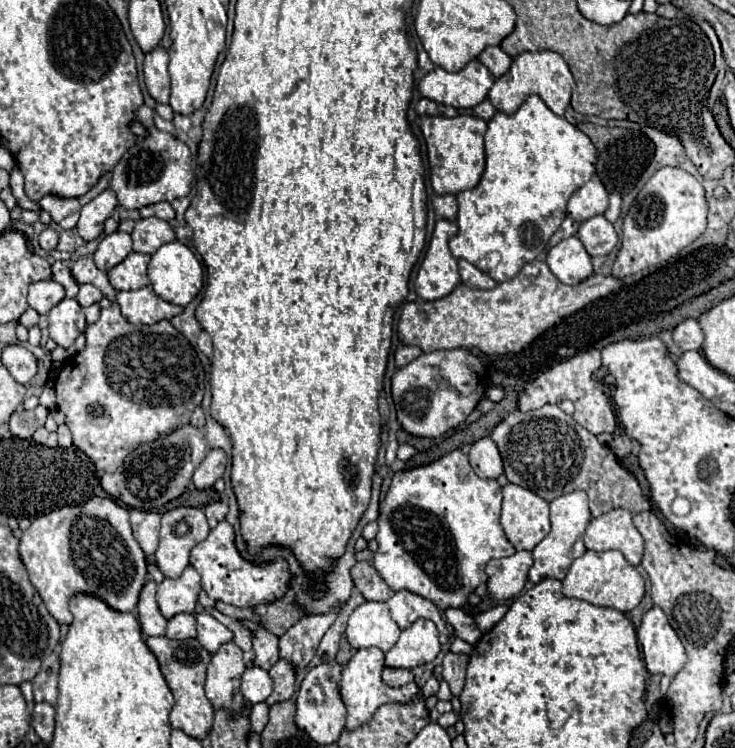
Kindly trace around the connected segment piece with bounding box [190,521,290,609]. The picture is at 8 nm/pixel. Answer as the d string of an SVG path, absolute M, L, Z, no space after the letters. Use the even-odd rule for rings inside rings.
M222 521L218 527L210 531L210 535L198 543L192 549L190 555L190 565L200 573L202 577L202 589L208 593L210 599L214 601L224 601L228 605L240 607L240 609L252 609L260 603L272 603L288 591L290 583L290 573L288 573L288 563L286 559L276 559L270 563L252 563L246 561L238 549L236 549L236 535L230 523Z

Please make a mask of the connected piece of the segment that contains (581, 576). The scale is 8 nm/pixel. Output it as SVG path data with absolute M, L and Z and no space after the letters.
M586 551L582 557L574 559L562 585L562 593L566 597L588 601L600 607L612 607L622 613L630 613L644 597L642 575L624 559L620 551Z

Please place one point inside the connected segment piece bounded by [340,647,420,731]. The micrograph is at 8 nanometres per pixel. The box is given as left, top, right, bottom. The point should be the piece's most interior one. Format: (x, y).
(362, 690)

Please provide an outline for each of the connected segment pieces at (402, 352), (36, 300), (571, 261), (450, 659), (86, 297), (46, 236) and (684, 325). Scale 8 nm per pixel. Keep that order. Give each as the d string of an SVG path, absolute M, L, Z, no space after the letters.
M402 345L402 347L396 351L396 355L394 355L394 359L396 359L396 367L404 367L404 365L408 365L408 363L414 361L420 353L422 353L420 347L414 347L414 345Z
M52 279L38 281L30 285L28 291L28 305L38 311L40 315L48 313L54 305L58 305L64 299L64 287Z
M578 237L562 239L556 247L552 247L548 251L546 263L550 271L566 285L578 285L594 275L590 255Z
M446 653L444 657L444 671L442 677L448 681L450 691L454 697L462 693L464 679L466 679L466 667L468 667L468 655L464 653Z
M80 285L80 291L78 291L78 297L76 299L78 299L78 303L82 307L88 307L92 303L98 303L102 297L104 295L94 285Z
M46 227L46 229L40 233L40 247L46 249L46 251L52 251L56 245L58 245L58 235L56 235L50 227Z
M686 319L686 321L682 321L680 325L674 327L672 339L682 351L690 351L690 349L698 351L702 347L704 335L702 335L702 329L698 327L696 319Z

